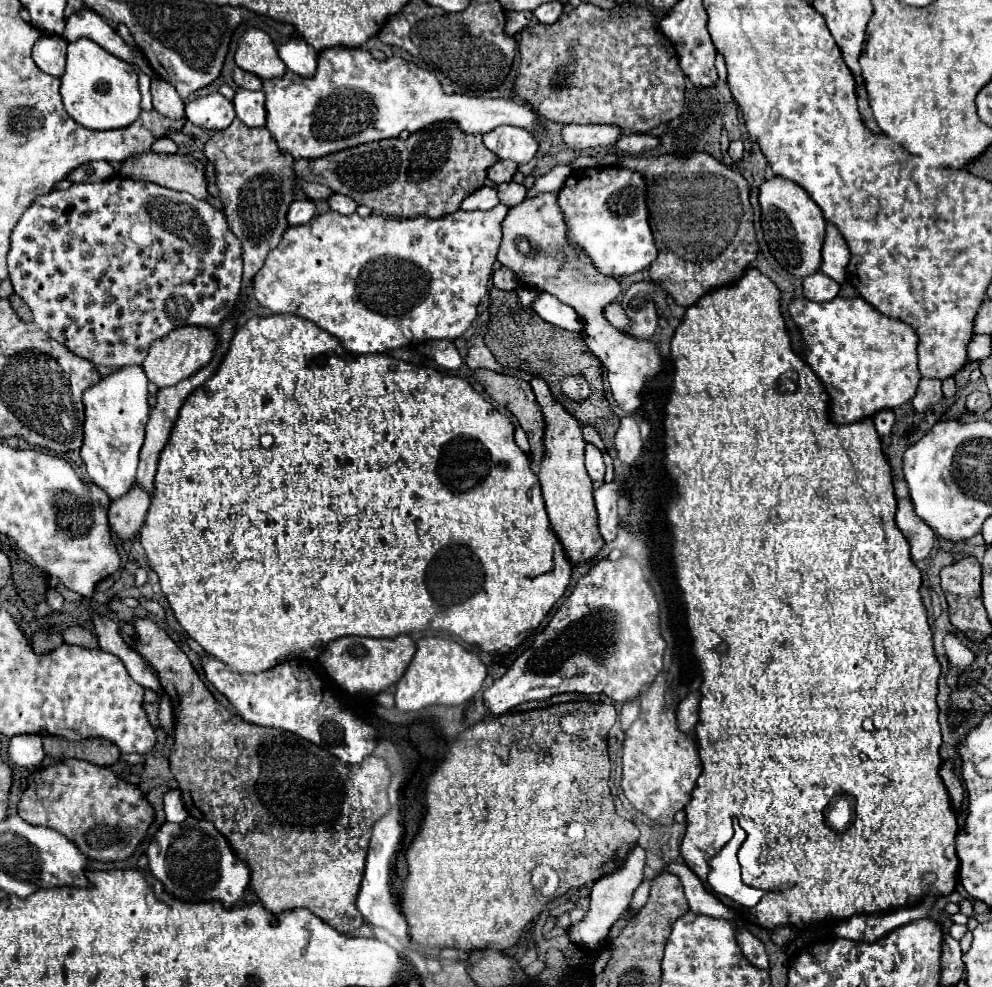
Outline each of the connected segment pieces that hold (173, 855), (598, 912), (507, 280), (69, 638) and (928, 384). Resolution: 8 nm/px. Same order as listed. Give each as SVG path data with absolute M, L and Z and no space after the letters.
M188 816L180 824L166 822L152 844L148 846L148 868L164 884L164 890L182 902L212 902L218 900L224 908L232 908L248 888L250 868L234 856L228 840L216 832L212 822Z
M636 846L628 854L622 868L618 868L614 874L608 874L608 876L594 882L594 888L592 888L592 894L590 894L590 910L586 912L586 916L578 924L570 926L570 940L574 944L580 944L580 946L586 946L586 948L592 948L592 950L604 946L604 940L606 940L606 936L610 932L610 926L630 906L634 890L644 880L644 856L646 856L646 852L640 846Z
M502 266L502 268L498 268L498 270L492 274L492 282L494 282L494 286L500 288L500 290L514 290L514 288L516 288L516 274L514 274L510 268Z
M72 626L66 628L64 632L64 642L70 646L82 646L82 648L98 648L98 640L92 632L80 628L80 626Z
M922 378L920 384L918 384L918 392L916 392L916 396L912 398L914 410L916 410L916 412L924 412L926 408L938 404L940 398L942 398L942 388L940 388L940 386L942 386L940 380Z

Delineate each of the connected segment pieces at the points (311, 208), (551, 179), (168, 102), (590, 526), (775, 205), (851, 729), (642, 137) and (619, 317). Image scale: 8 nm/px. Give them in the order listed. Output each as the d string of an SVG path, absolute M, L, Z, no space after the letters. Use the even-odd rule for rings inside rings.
M296 200L296 202L292 204L292 208L288 210L288 222L290 222L290 226L304 224L304 222L308 222L314 214L316 214L316 204L314 204L312 200Z
M558 164L548 174L538 176L534 186L532 186L532 190L530 190L530 194L528 194L528 198L534 198L534 196L544 194L544 192L558 192L570 172L572 172L572 168L568 168L566 164Z
M160 76L152 78L152 100L154 100L154 108L160 114L168 118L184 116L184 102L176 94L176 90L168 82L164 82Z
M532 378L532 388L536 394L536 400L542 404L544 418L548 422L548 432L544 436L544 460L540 464L540 484L542 484L542 496L546 502L546 512L552 524L552 530L556 538L560 540L566 558L572 566L590 562L602 548L604 538L598 532L598 512L592 498L592 480L584 468L584 438L580 430L580 422L570 416L550 394L544 380Z
M776 176L760 186L760 206L762 206L764 240L768 242L768 248L776 258L776 262L796 278L806 278L810 274L816 274L822 264L820 252L826 228L826 220L818 204L814 204L814 200L808 196L804 188Z
M746 268L744 276L740 280L736 280L730 286L722 286L722 288L712 288L710 292L706 292L694 306L686 308L686 314L680 322L680 326L676 328L674 336L672 336L672 344L670 344L670 354L674 360L674 384L672 384L672 394L664 406L664 428L666 431L666 456L664 456L664 468L668 472L668 476L672 478L672 482L676 484L676 492L672 496L672 500L666 504L666 524L670 526L672 532L672 562L674 562L674 574L678 580L678 588L682 592L682 600L686 606L686 618L688 618L688 632L692 636L692 654L700 664L700 672L702 672L702 698L700 698L700 710L698 710L698 724L694 728L694 738L696 738L696 746L698 746L698 754L702 760L702 774L696 780L696 788L692 790L692 800L686 804L684 812L686 812L686 834L684 840L680 844L680 856L684 858L686 866L704 880L704 860L708 860L708 856L714 856L732 836L732 818L738 818L738 824L746 830L746 840L738 850L738 862L742 868L742 880L750 886L756 888L764 888L764 890L778 890L778 892L771 892L766 894L760 902L745 912L748 915L748 920L764 926L767 930L773 930L776 926L794 926L800 930L800 936L796 942L792 942L790 946L802 946L804 942L812 940L812 938L824 938L828 936L826 932L814 932L820 928L830 928L834 926L838 920L844 920L848 916L854 914L870 914L870 912L886 912L886 910L894 910L900 906L908 906L910 902L920 902L922 898L926 898L928 894L934 896L948 896L950 892L954 892L956 886L956 876L958 876L958 860L956 860L956 850L954 850L954 836L958 832L958 824L956 824L956 812L950 808L950 796L948 790L938 774L940 770L940 754L938 748L942 744L942 736L940 736L940 726L938 726L938 706L936 706L936 694L938 694L938 678L940 678L940 662L934 656L934 648L932 648L932 630L928 626L926 620L926 608L922 604L922 596L920 596L920 584L922 584L922 574L916 568L916 564L910 558L910 546L904 538L904 534L898 530L896 526L896 496L894 496L894 486L892 486L892 468L884 458L882 452L882 444L880 444L880 436L874 428L874 420L866 418L860 422L852 422L852 424L836 424L830 420L830 408L828 408L828 394L822 386L822 382L816 378L816 374L812 372L812 368L792 350L790 346L790 336L786 332L786 322L784 316L780 312L780 290L776 288L776 284L766 278L760 270L756 268ZM784 372L796 372L798 382L784 378ZM724 644L726 646L726 654L718 652L718 646ZM864 720L872 720L874 730L864 730ZM838 794L848 794L854 798L854 820L846 830L834 830L830 828L828 820L826 820L826 810L832 804L832 800ZM924 872L936 872L938 880L932 886L924 886L922 884L922 874Z
M622 134L618 140L624 140L616 144L618 152L628 152L628 154L640 154L660 144L660 138L652 134Z
M612 302L608 308L604 308L604 318L614 326L614 328L626 328L628 318L624 316L624 310L620 302Z

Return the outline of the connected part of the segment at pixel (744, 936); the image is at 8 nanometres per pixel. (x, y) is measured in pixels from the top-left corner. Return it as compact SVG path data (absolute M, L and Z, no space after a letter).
M742 928L742 930L736 934L736 940L738 940L738 944L740 944L740 948L742 948L742 952L744 952L744 956L748 958L750 964L754 964L754 966L760 968L760 970L768 970L768 968L770 968L770 966L768 966L766 948L764 948L764 944L762 944L754 934L750 934L748 930Z

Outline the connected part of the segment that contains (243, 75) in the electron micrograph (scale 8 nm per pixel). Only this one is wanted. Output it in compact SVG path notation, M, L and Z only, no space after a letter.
M242 68L234 70L234 84L236 84L236 88L244 88L244 90L260 90L262 88L262 80Z

